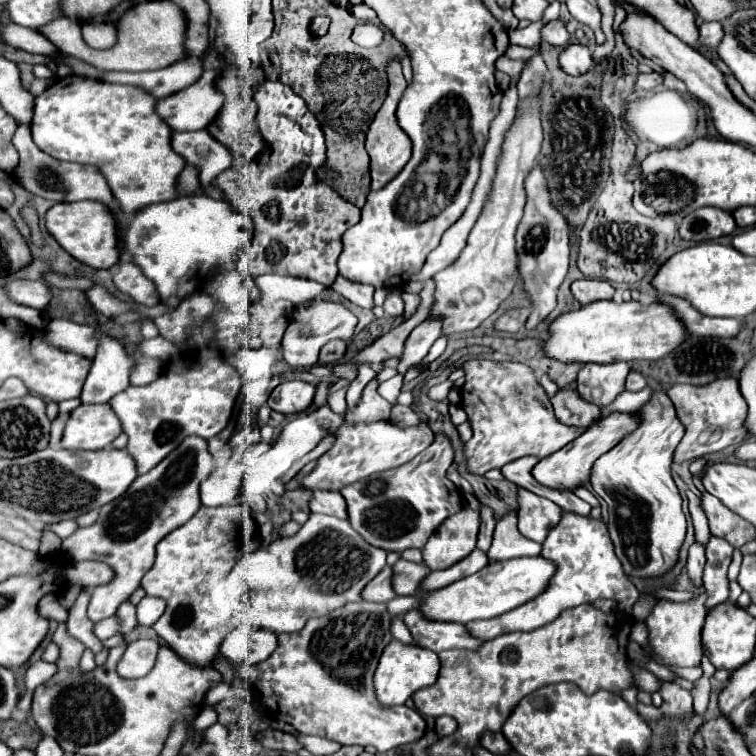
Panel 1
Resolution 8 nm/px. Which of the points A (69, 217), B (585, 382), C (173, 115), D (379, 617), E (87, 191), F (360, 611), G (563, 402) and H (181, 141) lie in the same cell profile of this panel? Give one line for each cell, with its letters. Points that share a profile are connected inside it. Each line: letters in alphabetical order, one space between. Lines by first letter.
A
B
C
D F
E
G
H

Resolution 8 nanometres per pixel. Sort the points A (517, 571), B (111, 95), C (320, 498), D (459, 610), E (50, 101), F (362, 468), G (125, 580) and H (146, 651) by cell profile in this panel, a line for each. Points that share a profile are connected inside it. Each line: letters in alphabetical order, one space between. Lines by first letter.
A D
B E
C
F
G
H

